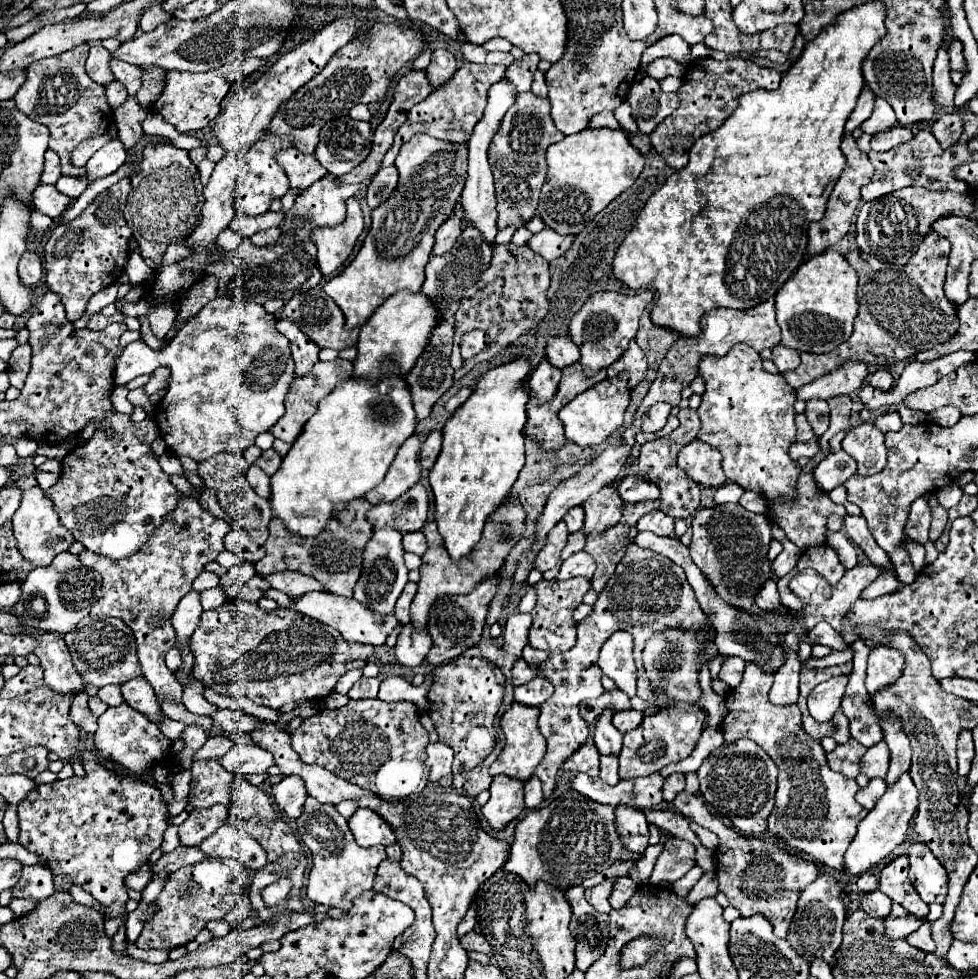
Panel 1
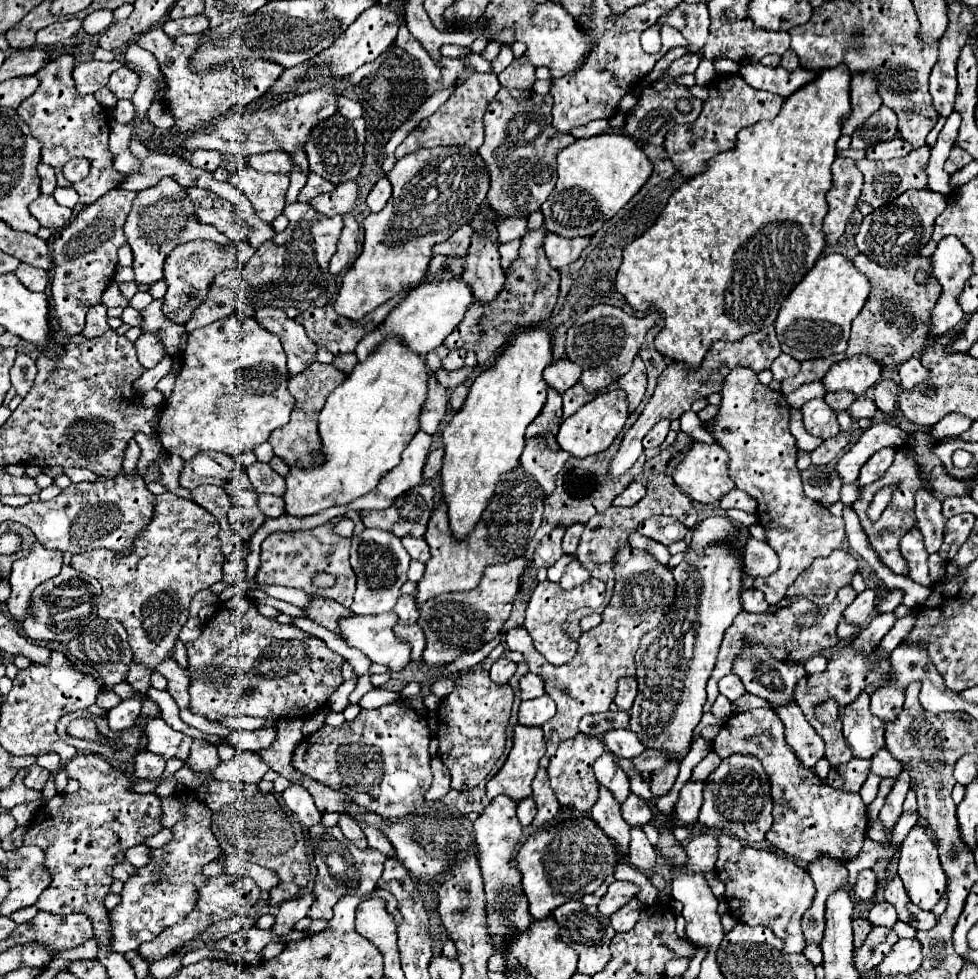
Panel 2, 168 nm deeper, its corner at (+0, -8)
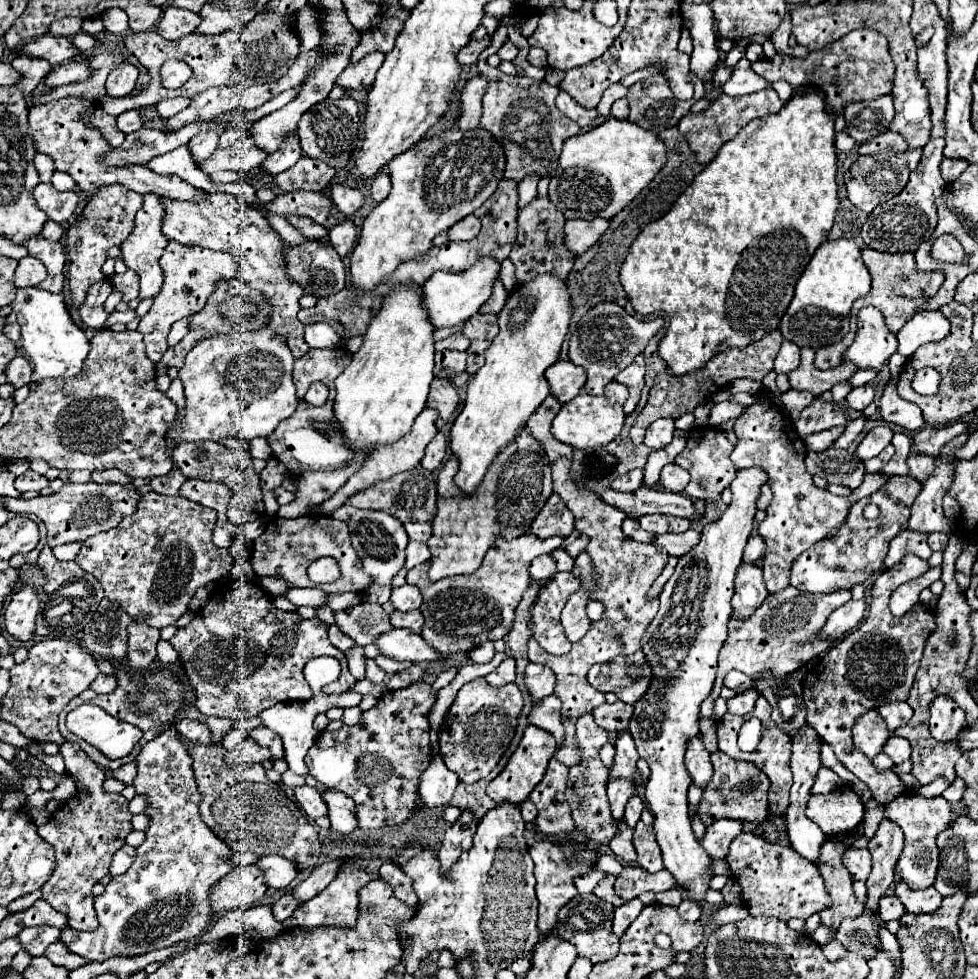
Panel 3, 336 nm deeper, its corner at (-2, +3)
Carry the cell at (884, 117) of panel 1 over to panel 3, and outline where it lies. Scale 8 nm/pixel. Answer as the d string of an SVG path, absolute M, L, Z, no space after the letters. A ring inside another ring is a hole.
M884 95L876 101L850 103L844 111L846 131L860 145L880 133L884 133L894 119L892 97Z

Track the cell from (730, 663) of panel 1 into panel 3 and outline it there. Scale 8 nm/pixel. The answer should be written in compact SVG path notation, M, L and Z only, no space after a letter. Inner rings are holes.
M728 671L726 677L724 677L724 685L738 691L738 693L742 693L742 691L752 687L752 679L748 675L742 675L740 671Z

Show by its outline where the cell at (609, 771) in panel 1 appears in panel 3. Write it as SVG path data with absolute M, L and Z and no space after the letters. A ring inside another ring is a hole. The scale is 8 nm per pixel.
M618 819L616 825L618 825L618 833L610 839L608 847L624 863L634 863L636 861L636 851L634 851L634 845L632 845L632 829L626 825L624 819Z

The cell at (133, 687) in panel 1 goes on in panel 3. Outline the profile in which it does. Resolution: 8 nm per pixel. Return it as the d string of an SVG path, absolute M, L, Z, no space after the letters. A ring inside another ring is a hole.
M168 727L158 735L158 739L148 741L142 747L140 755L136 757L136 763L138 763L138 775L134 779L136 793L148 795L150 803L146 811L146 815L150 817L150 827L146 829L146 841L136 849L132 867L126 873L114 877L112 883L106 885L106 891L94 899L94 909L100 919L98 929L94 929L92 933L64 929L60 937L62 943L70 947L70 951L84 955L90 961L102 961L112 955L134 957L146 951L154 951L158 947L180 943L182 939L198 937L212 919L210 903L206 899L210 887L232 869L226 863L230 849L200 819L198 805L202 797L194 781L192 757L186 753L186 745L176 727Z

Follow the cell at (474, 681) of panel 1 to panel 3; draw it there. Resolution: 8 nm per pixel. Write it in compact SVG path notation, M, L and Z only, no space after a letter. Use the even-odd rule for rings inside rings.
M474 679L466 683L458 691L440 727L440 755L446 767L458 773L460 781L464 783L476 783L478 779L486 777L510 745L520 709L522 693L516 683L506 683L502 687L492 687L486 679Z

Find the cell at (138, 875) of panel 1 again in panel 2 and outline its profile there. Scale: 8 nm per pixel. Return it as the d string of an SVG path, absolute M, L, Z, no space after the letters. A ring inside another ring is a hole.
M126 860L126 862L120 862L120 866L116 866L116 870L114 870L114 878L120 880L120 882L126 882L134 872L136 872L136 868Z

